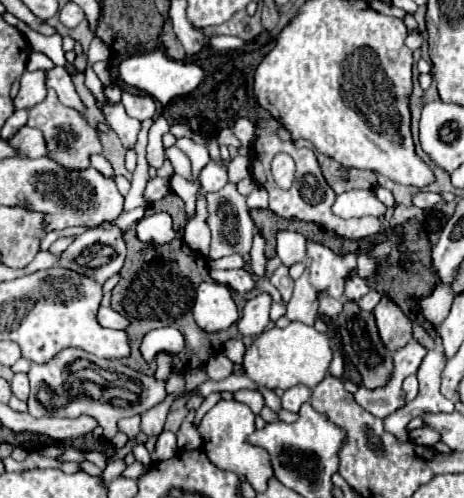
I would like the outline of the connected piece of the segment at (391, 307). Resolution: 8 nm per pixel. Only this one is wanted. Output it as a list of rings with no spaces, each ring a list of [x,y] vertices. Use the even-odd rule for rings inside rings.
[[[387,296],[381,298],[373,314],[377,320],[379,336],[383,338],[387,350],[395,352],[411,340],[411,320]]]

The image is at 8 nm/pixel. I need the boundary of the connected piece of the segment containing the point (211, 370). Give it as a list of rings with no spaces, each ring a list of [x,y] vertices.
[[[219,352],[213,358],[209,358],[205,370],[211,380],[225,380],[233,372],[233,362],[225,354]]]

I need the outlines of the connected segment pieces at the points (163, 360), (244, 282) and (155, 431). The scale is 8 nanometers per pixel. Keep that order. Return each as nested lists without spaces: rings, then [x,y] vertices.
[[[161,352],[161,354],[157,354],[155,360],[157,360],[157,372],[155,372],[155,376],[159,380],[169,378],[171,376],[171,370],[173,370],[173,358],[171,358],[171,354]]]
[[[241,268],[241,270],[209,270],[209,274],[215,282],[225,284],[237,292],[249,292],[255,288],[255,280],[245,268]]]
[[[170,394],[159,406],[153,406],[151,410],[147,410],[145,416],[141,416],[141,432],[147,434],[147,436],[159,436],[161,430],[163,430],[163,424],[165,424],[167,410],[169,410],[171,402],[176,399],[175,395]]]

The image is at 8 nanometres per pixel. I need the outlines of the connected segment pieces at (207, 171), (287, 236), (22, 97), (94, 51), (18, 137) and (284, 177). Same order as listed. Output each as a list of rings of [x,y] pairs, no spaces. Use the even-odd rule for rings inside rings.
[[[213,160],[201,170],[199,174],[199,180],[201,180],[201,188],[203,192],[217,192],[221,190],[225,184],[227,184],[227,166],[221,162],[221,164],[215,164]]]
[[[277,232],[277,256],[289,268],[307,256],[307,240],[297,232]]]
[[[41,70],[37,72],[25,72],[21,76],[21,88],[19,94],[15,96],[15,110],[31,110],[31,106],[37,106],[43,102],[47,94],[45,88],[45,74]]]
[[[93,38],[91,40],[91,46],[89,46],[89,52],[87,52],[87,56],[89,56],[89,62],[97,62],[97,60],[107,60],[109,58],[109,54],[111,54],[111,50],[109,50],[109,46],[101,40],[101,38]]]
[[[29,126],[19,128],[7,142],[11,142],[11,146],[15,146],[15,150],[19,150],[17,156],[21,156],[21,158],[41,158],[47,154],[43,134]]]
[[[285,154],[275,156],[273,162],[271,162],[271,172],[273,172],[275,182],[277,182],[283,190],[287,190],[287,188],[291,186],[291,182],[293,182],[293,172],[295,172],[293,160],[291,160],[289,156],[285,156]]]

